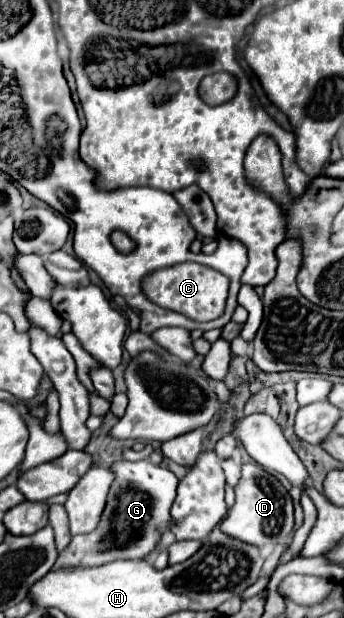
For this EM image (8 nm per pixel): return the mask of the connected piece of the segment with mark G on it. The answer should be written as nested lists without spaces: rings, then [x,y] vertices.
[[[117,460],[109,468],[115,474],[115,482],[111,484],[111,490],[107,494],[107,504],[101,514],[99,526],[89,534],[73,536],[69,546],[59,552],[53,570],[57,570],[59,566],[103,566],[115,560],[145,558],[157,548],[163,534],[169,532],[169,510],[179,482],[177,476],[171,470],[155,466],[147,460]]]

